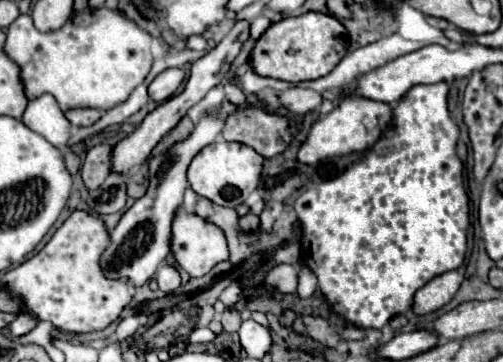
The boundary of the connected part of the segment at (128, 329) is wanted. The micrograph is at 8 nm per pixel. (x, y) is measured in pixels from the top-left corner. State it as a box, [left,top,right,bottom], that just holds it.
[117,316,139,342]

